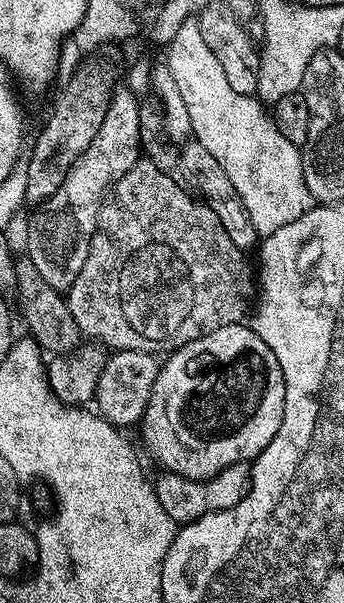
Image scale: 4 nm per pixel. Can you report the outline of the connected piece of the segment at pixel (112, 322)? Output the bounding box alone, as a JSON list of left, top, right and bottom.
[66,160,256,356]

